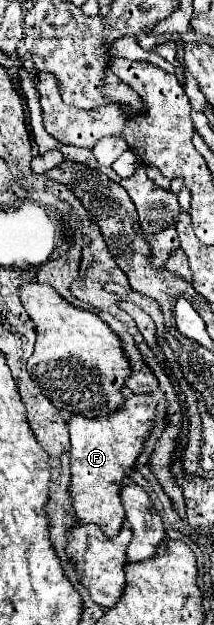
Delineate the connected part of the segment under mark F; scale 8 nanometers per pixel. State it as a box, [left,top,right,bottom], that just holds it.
[66,394,156,538]

